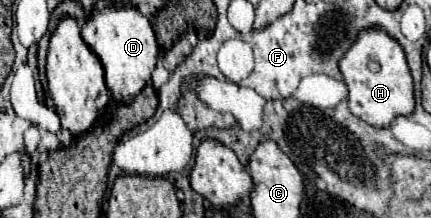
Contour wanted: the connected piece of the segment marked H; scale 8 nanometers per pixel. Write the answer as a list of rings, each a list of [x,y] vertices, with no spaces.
[[[373,28],[359,34],[355,44],[339,62],[343,80],[349,88],[351,112],[377,128],[389,128],[397,116],[415,112],[415,88],[403,48],[385,32]]]

